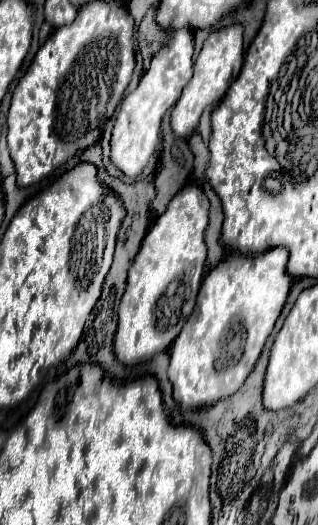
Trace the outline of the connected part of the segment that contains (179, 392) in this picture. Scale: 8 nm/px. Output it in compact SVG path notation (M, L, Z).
M281 246L257 256L229 254L203 278L195 312L189 316L189 320L185 322L183 330L171 346L169 380L173 384L173 398L181 404L183 410L211 406L235 394L243 386L287 300L287 292L293 282L293 278L287 274L287 258L289 252Z

